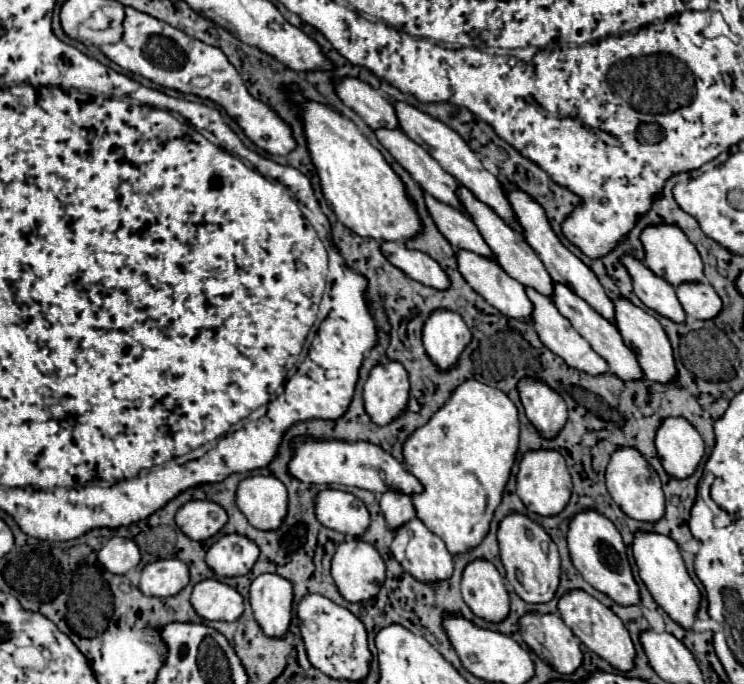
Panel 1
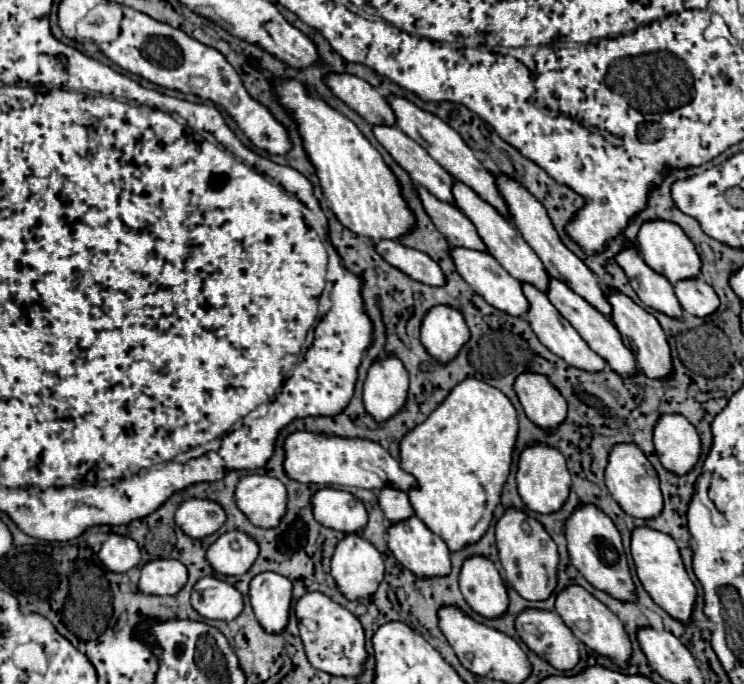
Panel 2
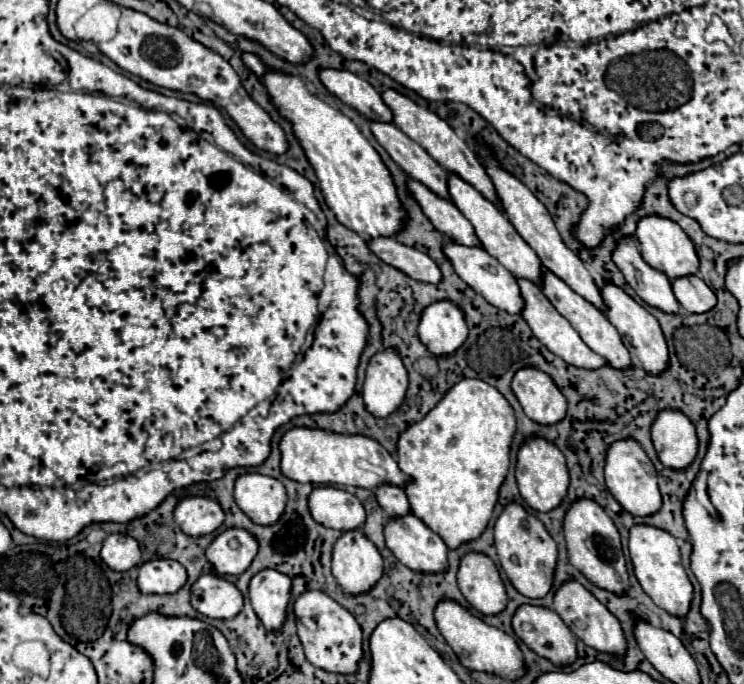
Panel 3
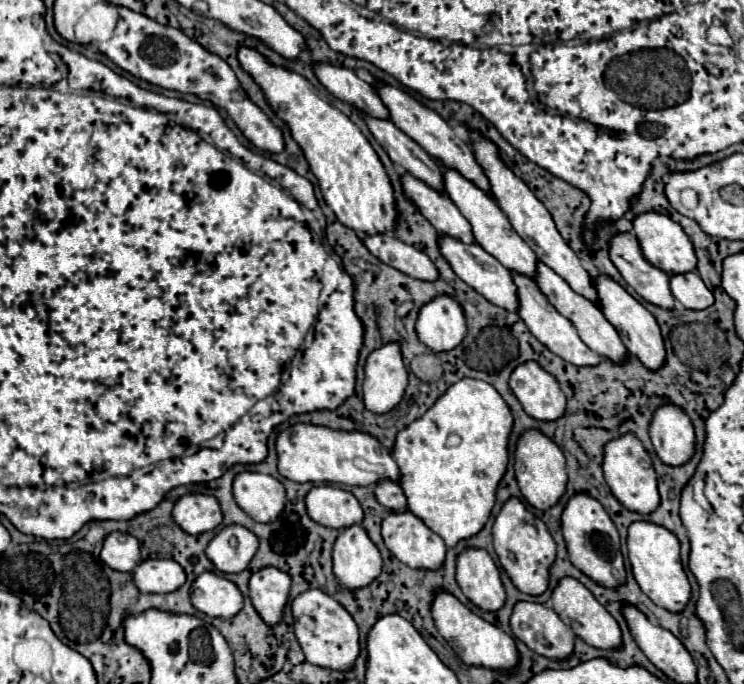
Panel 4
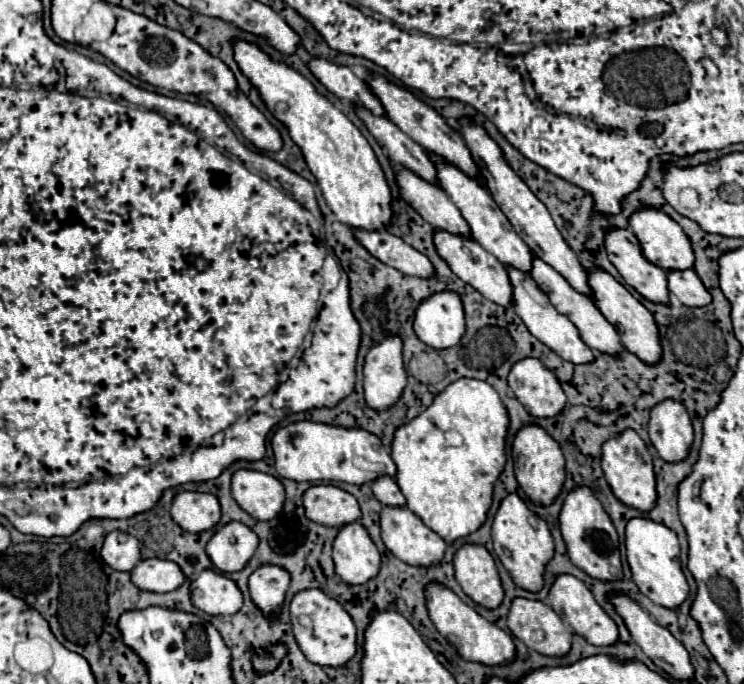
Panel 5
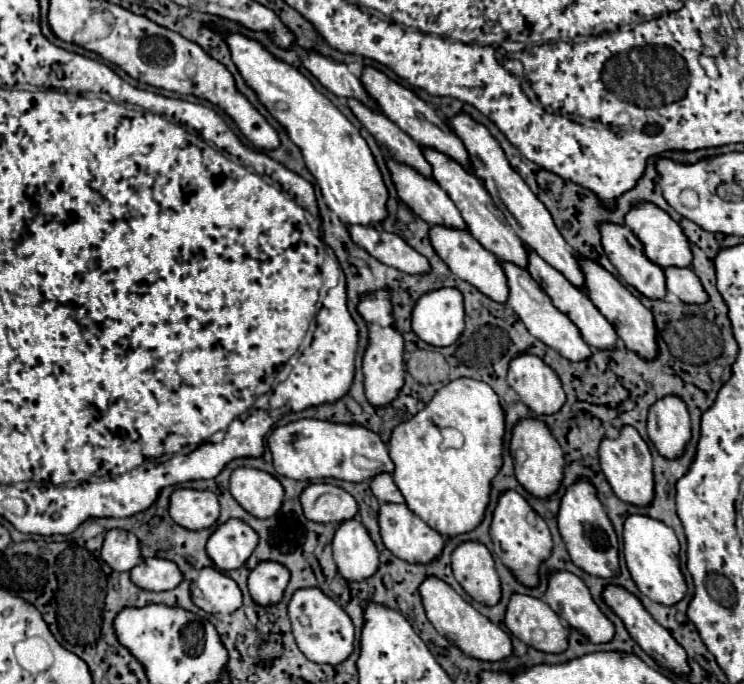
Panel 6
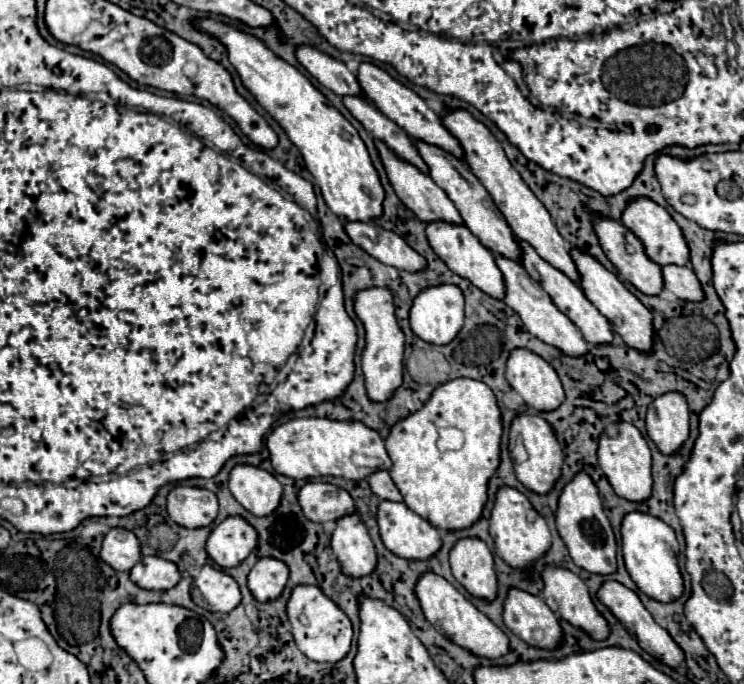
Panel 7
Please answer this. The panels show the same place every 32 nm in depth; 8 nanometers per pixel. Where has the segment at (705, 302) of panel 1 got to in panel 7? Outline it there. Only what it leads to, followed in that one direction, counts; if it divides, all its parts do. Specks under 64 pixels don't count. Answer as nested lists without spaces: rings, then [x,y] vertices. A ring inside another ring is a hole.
[[[664,266],[664,288],[676,294],[680,300],[688,302],[700,302],[704,300],[704,292],[700,288],[700,282],[696,280],[696,274],[690,266]]]

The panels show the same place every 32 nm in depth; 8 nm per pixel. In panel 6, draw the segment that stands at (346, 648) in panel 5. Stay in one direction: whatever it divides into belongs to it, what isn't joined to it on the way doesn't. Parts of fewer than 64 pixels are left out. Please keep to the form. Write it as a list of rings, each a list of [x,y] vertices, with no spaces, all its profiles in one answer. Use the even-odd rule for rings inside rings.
[[[320,588],[296,590],[288,604],[288,616],[292,622],[292,634],[296,638],[296,644],[308,660],[316,664],[338,666],[352,654],[354,624],[350,616],[342,610],[342,606],[336,604],[332,598],[328,598]]]

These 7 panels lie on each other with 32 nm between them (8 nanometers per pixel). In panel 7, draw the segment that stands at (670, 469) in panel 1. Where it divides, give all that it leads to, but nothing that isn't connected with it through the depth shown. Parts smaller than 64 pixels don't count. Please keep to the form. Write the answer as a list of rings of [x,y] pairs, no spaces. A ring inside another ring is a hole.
[[[668,392],[658,396],[648,406],[646,430],[650,440],[664,452],[666,456],[680,450],[680,446],[690,436],[690,414],[688,404],[682,394]]]

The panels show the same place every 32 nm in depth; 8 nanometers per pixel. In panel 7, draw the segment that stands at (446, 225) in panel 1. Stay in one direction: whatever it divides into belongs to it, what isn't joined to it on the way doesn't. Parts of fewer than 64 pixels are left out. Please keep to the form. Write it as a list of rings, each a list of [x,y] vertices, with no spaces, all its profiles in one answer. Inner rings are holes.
[[[376,140],[376,148],[380,152],[380,158],[384,162],[384,168],[388,172],[388,178],[398,194],[398,198],[404,202],[406,208],[410,208],[422,222],[450,222],[450,224],[464,224],[462,218],[460,218],[460,212],[456,210],[456,206],[452,204],[452,200],[446,196],[446,192],[424,172],[420,172],[416,166],[404,162],[404,160],[398,160],[392,150],[388,150],[388,146],[380,140]]]

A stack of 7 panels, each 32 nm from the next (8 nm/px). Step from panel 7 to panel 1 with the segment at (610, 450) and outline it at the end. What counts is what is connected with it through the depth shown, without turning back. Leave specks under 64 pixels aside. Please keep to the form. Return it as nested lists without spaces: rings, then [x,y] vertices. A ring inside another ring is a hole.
[[[620,448],[612,454],[606,470],[606,486],[612,500],[620,506],[620,510],[626,516],[642,522],[656,522],[660,520],[660,516],[664,516],[666,500],[664,500],[660,478],[636,448]]]

